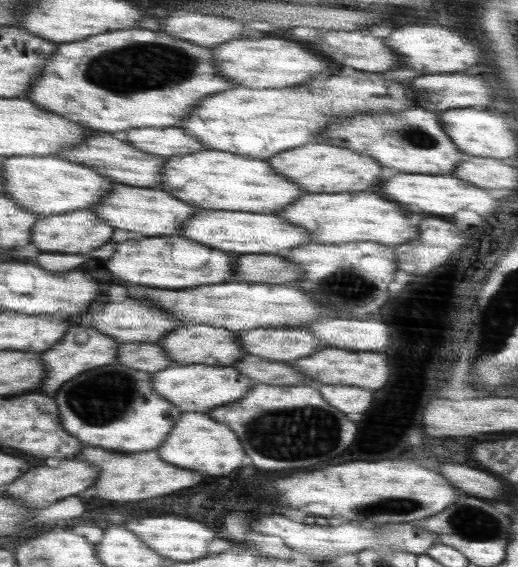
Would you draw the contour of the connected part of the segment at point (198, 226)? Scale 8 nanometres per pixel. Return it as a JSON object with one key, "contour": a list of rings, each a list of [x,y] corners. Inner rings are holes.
{"contour":[[[201,211],[201,215],[189,223],[189,231],[181,231],[181,235],[235,253],[279,253],[311,243],[311,232],[307,228],[292,224],[275,213],[265,215],[249,211]]]}

